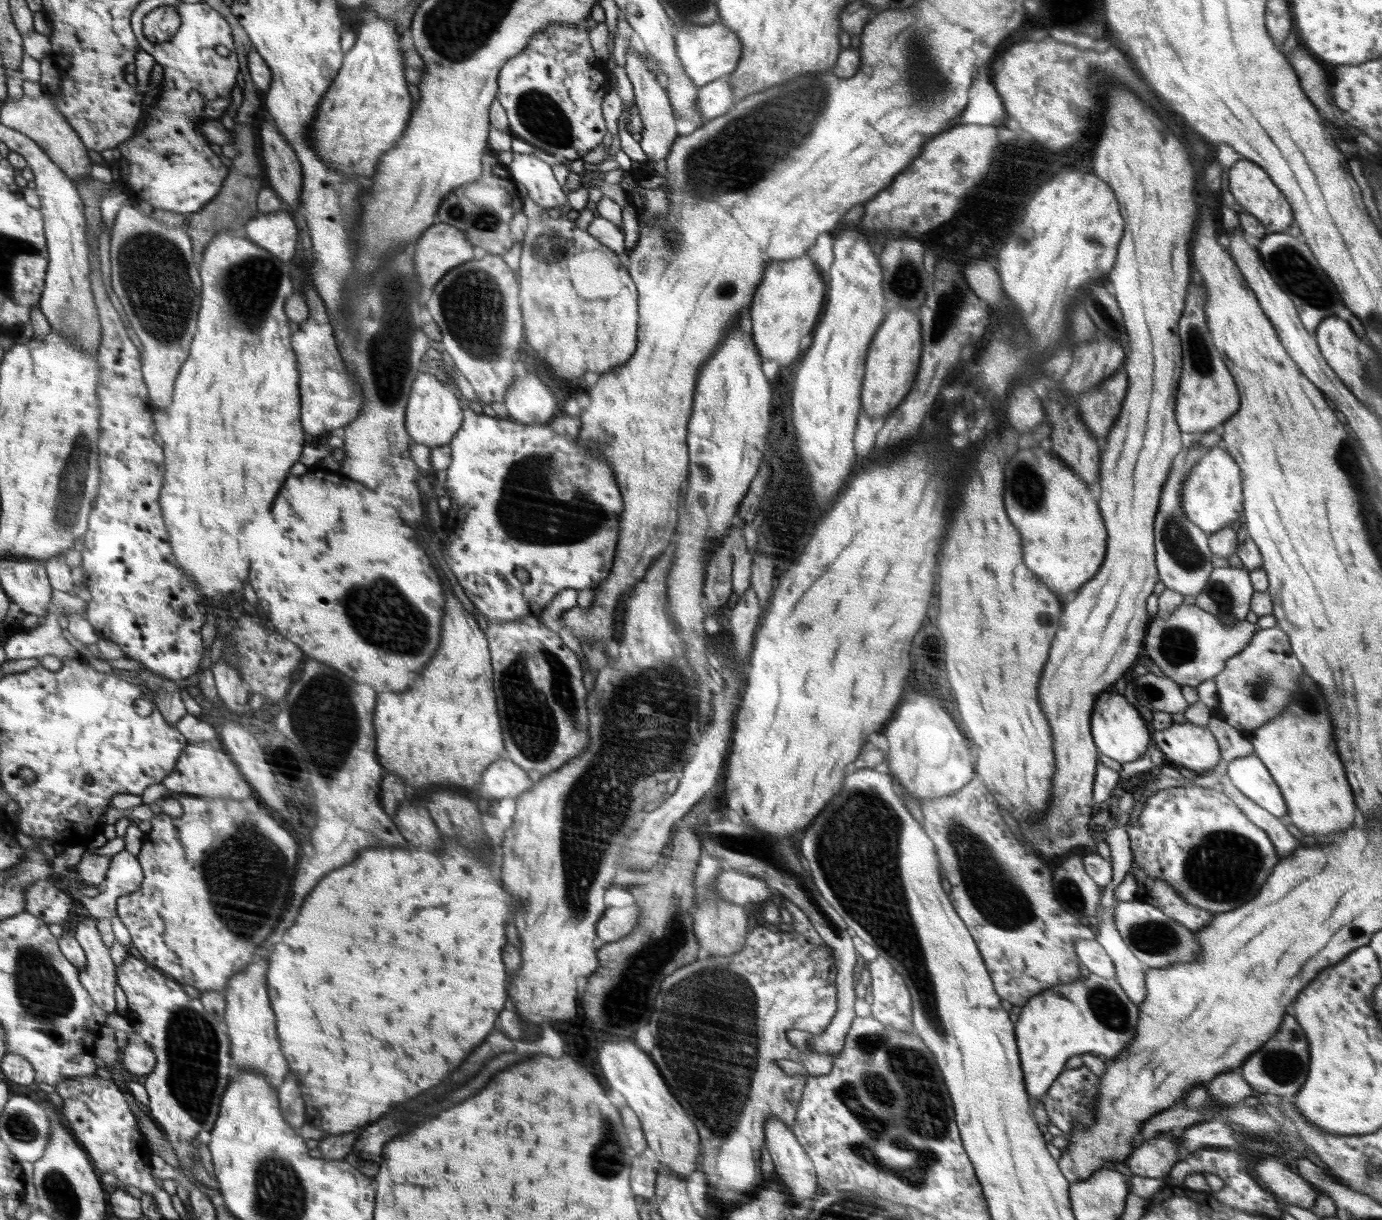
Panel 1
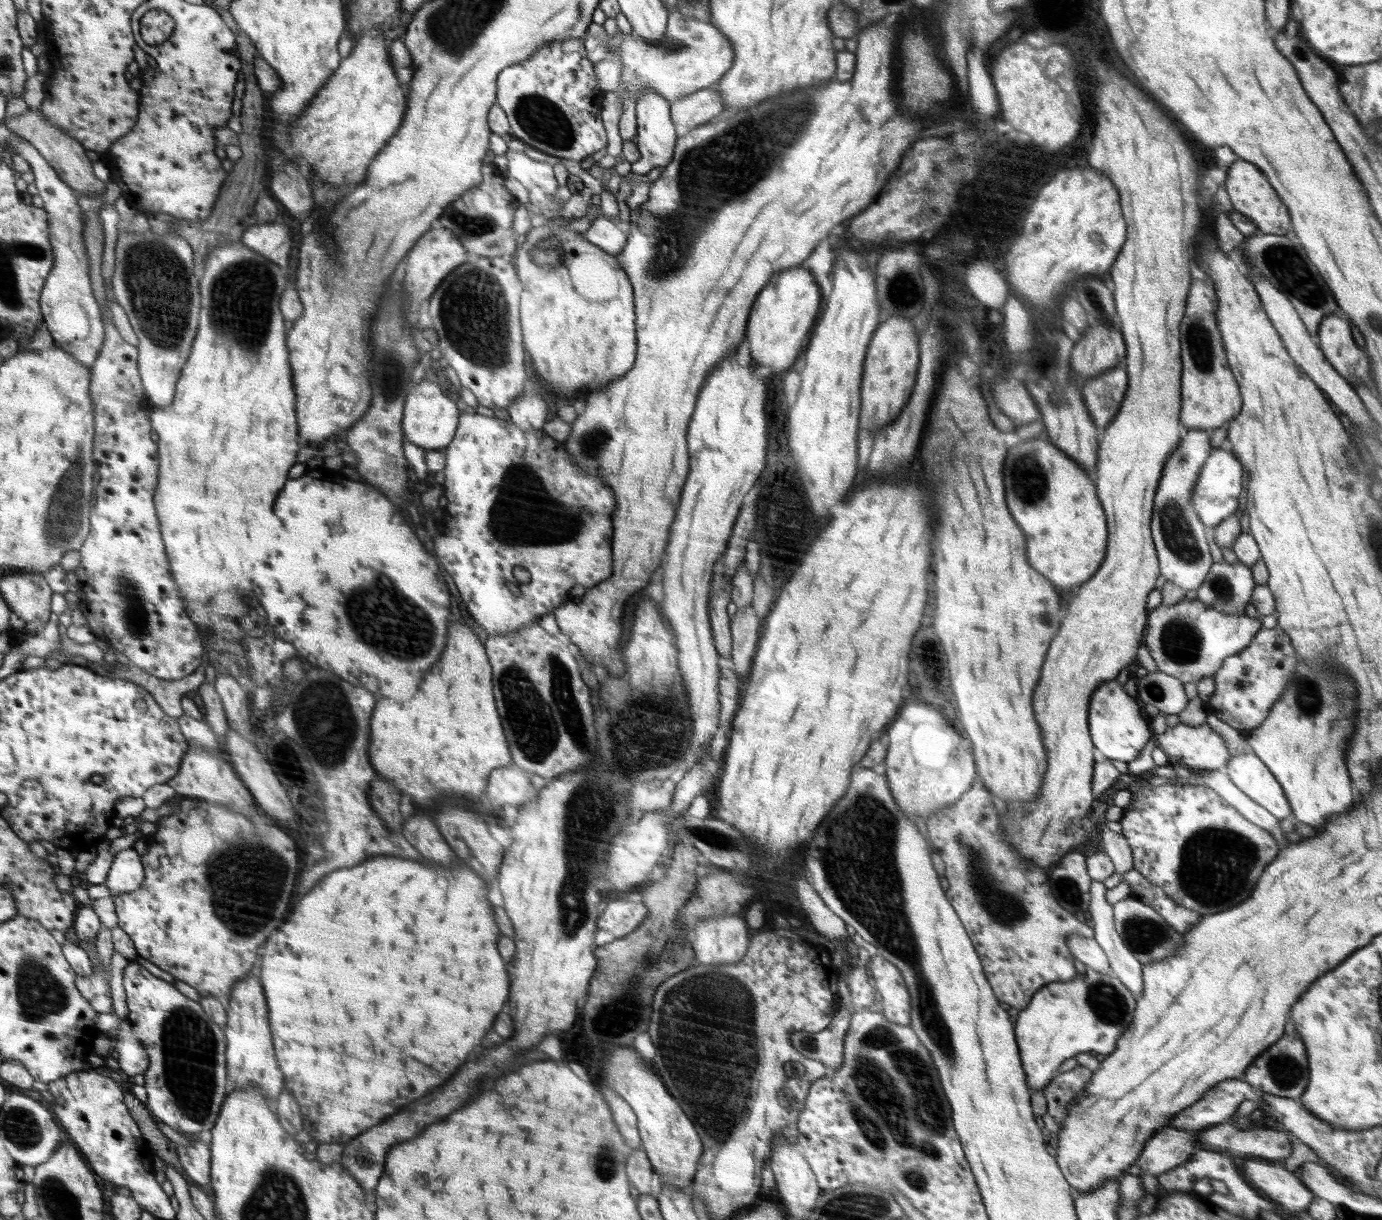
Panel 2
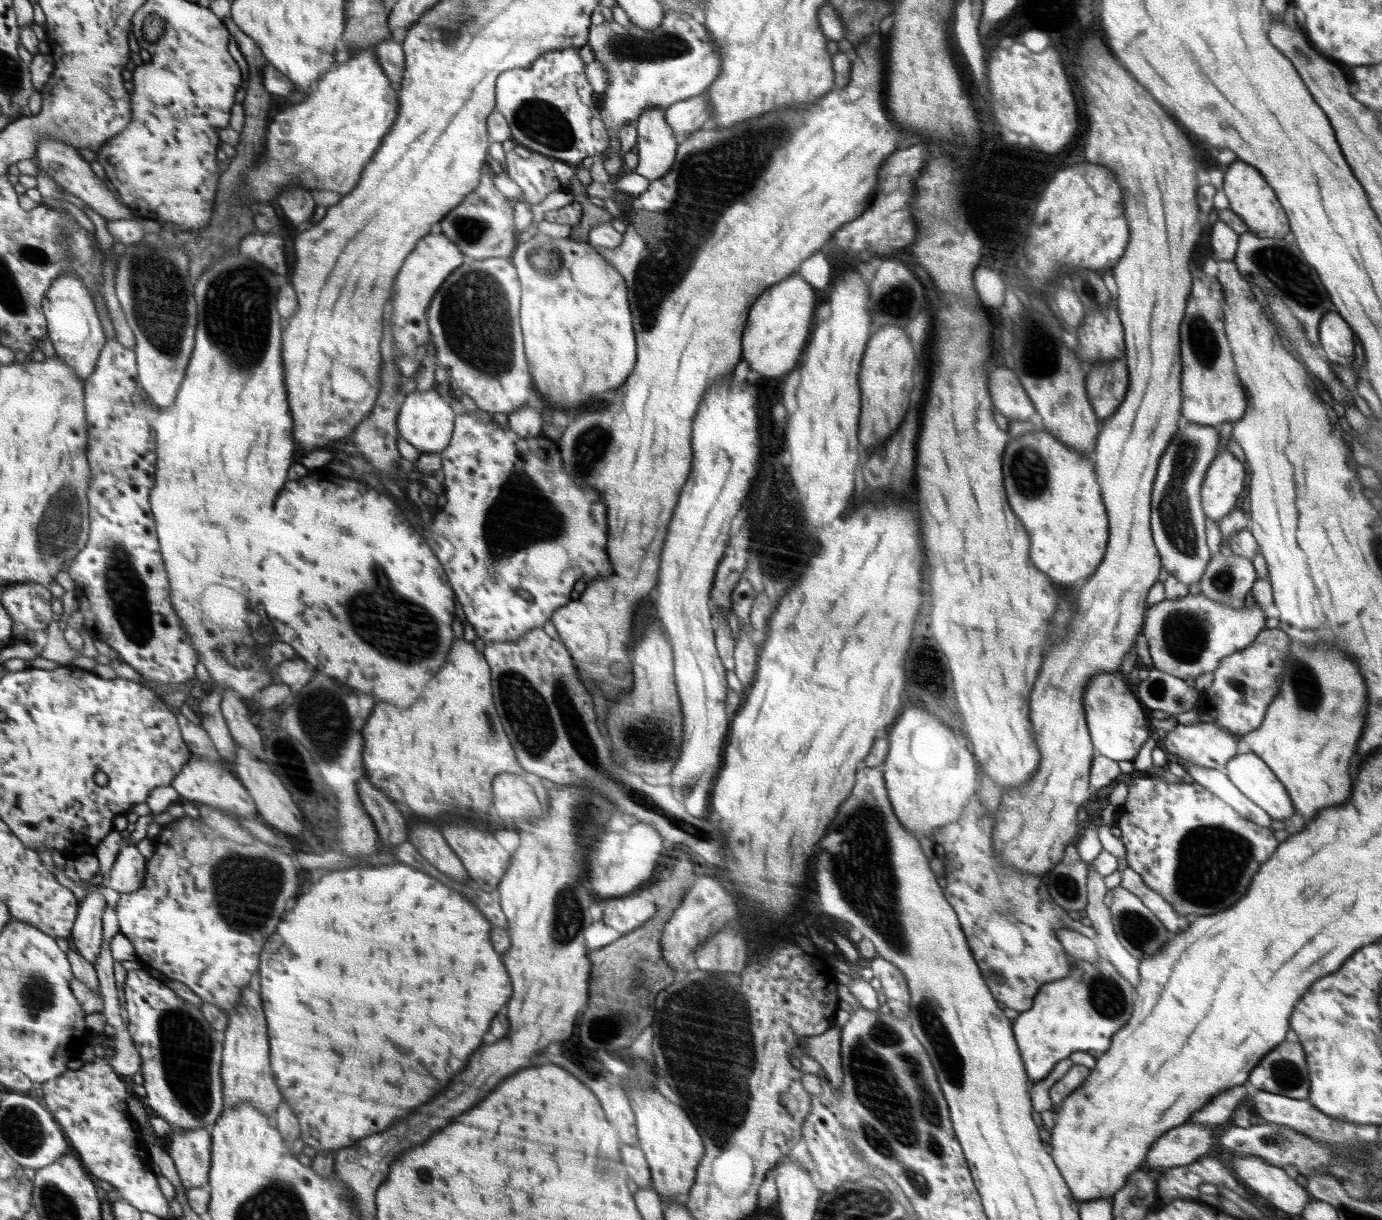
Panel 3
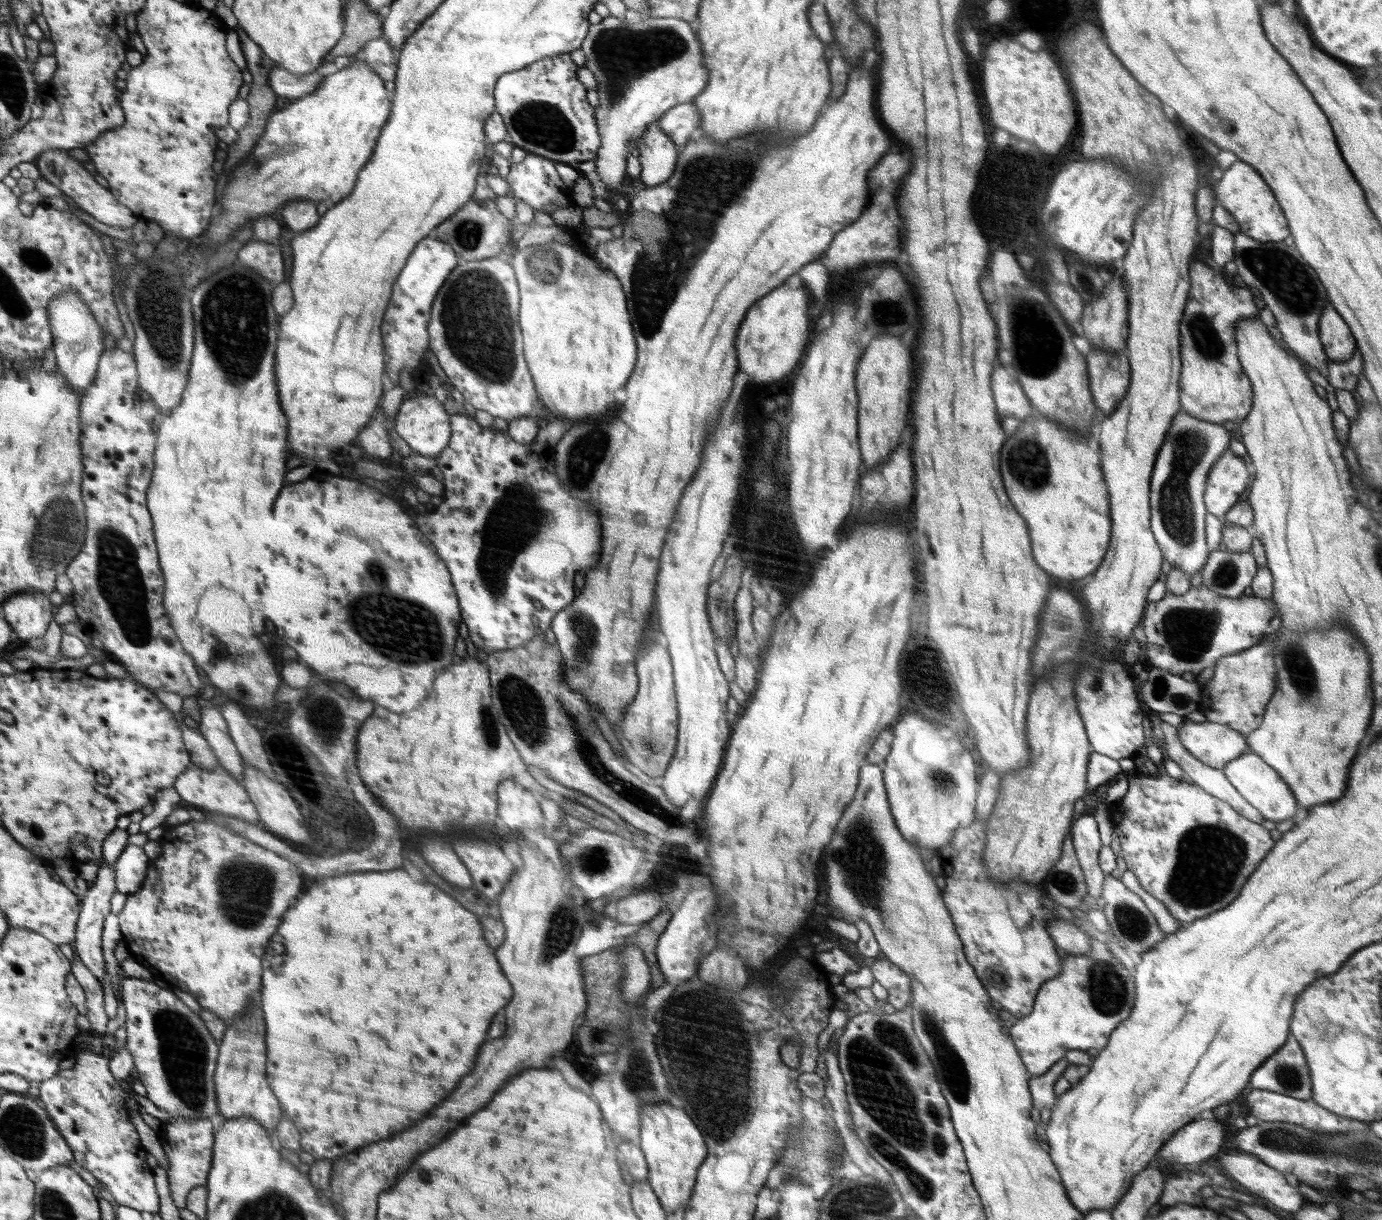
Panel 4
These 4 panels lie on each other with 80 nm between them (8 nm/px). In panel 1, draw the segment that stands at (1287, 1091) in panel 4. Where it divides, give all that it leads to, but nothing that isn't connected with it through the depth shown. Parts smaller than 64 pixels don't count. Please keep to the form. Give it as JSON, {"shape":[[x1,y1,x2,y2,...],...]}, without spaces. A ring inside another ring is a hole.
{"shape":[[1285,1014,1276,1034,1260,1050,1250,1054,1241,1069,1246,1082,1258,1092,1274,1093,1284,1099,1292,1099,1306,1082,1309,1060,1309,1044,1303,1028,1293,1015]]}

